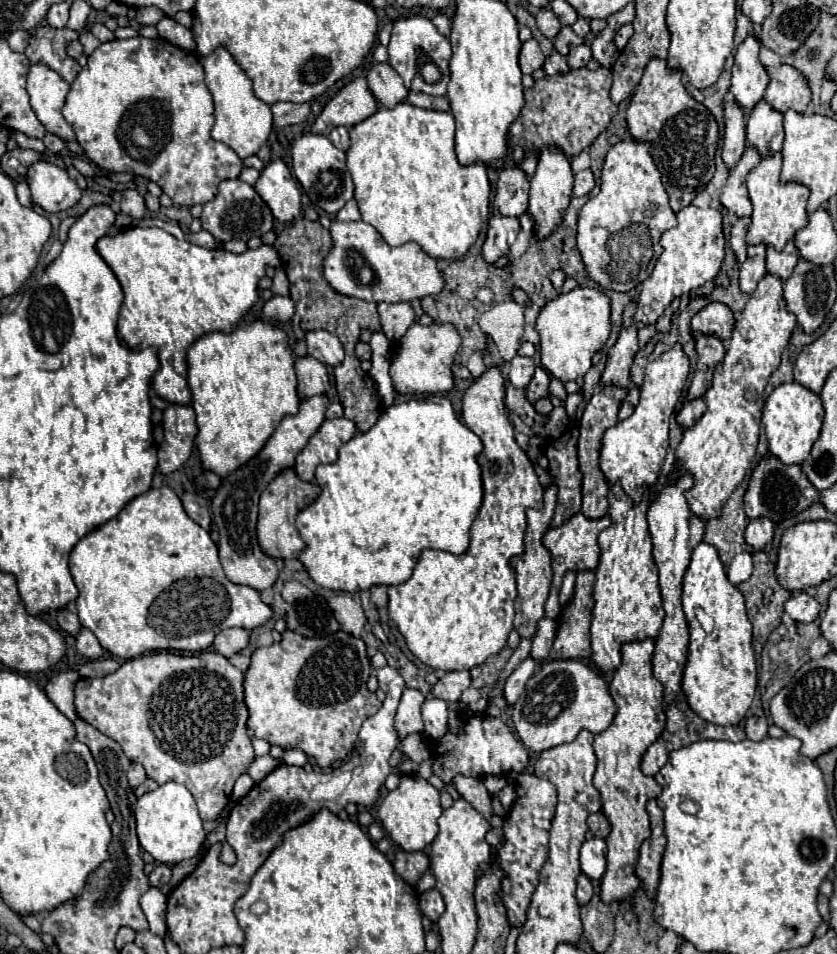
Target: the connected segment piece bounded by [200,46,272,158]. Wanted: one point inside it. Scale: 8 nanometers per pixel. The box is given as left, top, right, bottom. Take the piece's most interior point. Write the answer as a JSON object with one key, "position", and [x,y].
{"position":[243,122]}

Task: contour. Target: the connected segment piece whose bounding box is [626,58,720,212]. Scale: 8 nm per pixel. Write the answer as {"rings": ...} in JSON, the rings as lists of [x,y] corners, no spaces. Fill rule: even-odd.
{"rings":[[[652,58],[634,92],[626,122],[630,134],[640,142],[650,142],[650,154],[662,172],[662,182],[670,196],[674,212],[688,206],[694,196],[706,188],[714,176],[714,154],[718,148],[718,124],[708,108],[696,102],[682,84],[682,72],[666,66],[664,60]]]}

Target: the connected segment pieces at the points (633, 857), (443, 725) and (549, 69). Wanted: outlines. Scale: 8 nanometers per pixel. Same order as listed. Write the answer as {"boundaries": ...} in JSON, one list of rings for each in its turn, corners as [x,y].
{"boundaries":[[[[646,638],[642,642],[628,642],[622,646],[622,664],[614,672],[610,684],[610,696],[614,698],[618,712],[608,730],[600,732],[594,738],[594,752],[598,758],[594,786],[602,796],[602,812],[610,820],[610,834],[606,838],[608,868],[602,878],[602,900],[622,902],[630,896],[640,880],[634,876],[634,866],[638,862],[640,844],[650,836],[650,822],[646,812],[646,802],[660,796],[662,788],[654,776],[646,776],[640,770],[640,760],[648,746],[658,740],[666,724],[664,712],[664,688],[652,674],[652,656],[654,640]]],[[[428,698],[422,704],[422,720],[424,720],[424,734],[430,740],[444,738],[448,730],[448,704],[438,698]]],[[[556,50],[546,58],[544,62],[544,72],[546,74],[566,74],[570,68],[568,68],[568,62],[562,54],[558,54]]]]}

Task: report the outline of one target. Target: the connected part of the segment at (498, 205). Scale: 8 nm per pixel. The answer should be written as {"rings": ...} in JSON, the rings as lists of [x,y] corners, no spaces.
{"rings":[[[506,168],[500,172],[498,190],[494,196],[494,208],[502,216],[518,218],[528,210],[528,190],[530,180],[520,168]]]}

